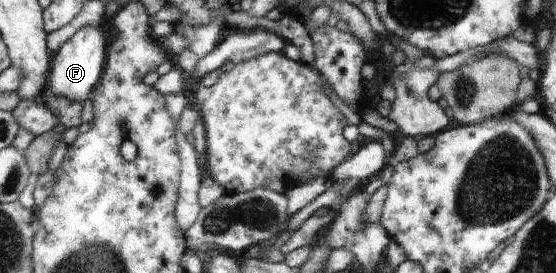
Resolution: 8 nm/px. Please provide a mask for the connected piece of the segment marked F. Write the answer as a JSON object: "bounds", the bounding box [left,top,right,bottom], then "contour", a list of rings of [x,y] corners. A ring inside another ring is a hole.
{"bounds":[44,26,104,103],"contour":[[[82,26],[70,40],[67,40],[56,51],[56,62],[52,64],[52,84],[48,84],[48,92],[44,92],[44,103],[50,102],[54,96],[64,96],[68,100],[86,101],[92,88],[98,84],[102,68],[104,68],[104,36],[98,28]]]}

